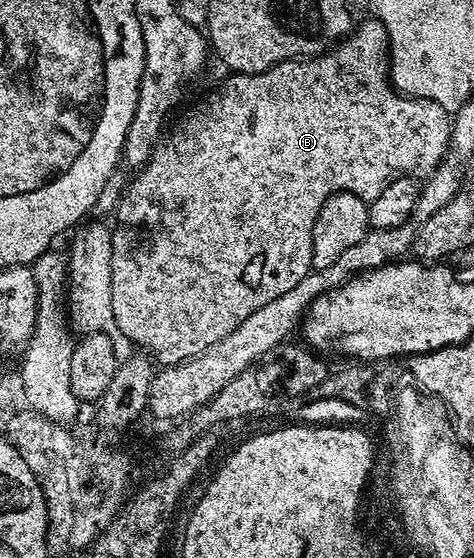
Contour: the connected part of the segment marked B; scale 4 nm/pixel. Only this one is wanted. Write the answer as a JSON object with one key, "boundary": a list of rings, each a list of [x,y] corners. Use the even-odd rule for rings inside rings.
{"boundary":[[[369,16],[365,23],[358,25],[348,36],[341,39],[340,43],[323,54],[317,55],[316,58],[307,58],[304,60],[290,60],[288,62],[280,62],[271,68],[267,68],[258,74],[239,74],[230,73],[224,81],[220,83],[221,91],[213,94],[210,98],[202,100],[198,106],[193,106],[171,129],[158,141],[153,148],[153,155],[149,157],[148,162],[136,171],[137,174],[133,178],[133,183],[124,187],[120,202],[117,203],[115,211],[115,219],[117,218],[118,226],[113,230],[113,251],[111,252],[111,308],[115,312],[115,324],[119,324],[119,332],[123,332],[123,336],[127,336],[134,347],[140,348],[142,351],[148,352],[154,363],[160,364],[162,367],[174,366],[180,362],[186,362],[189,358],[194,358],[197,354],[203,353],[211,348],[211,344],[219,344],[219,340],[223,340],[223,336],[227,336],[231,332],[235,332],[235,328],[239,328],[239,324],[243,324],[243,320],[247,320],[247,316],[251,316],[251,312],[259,312],[259,308],[263,308],[263,304],[271,304],[271,300],[276,300],[278,296],[283,296],[283,292],[291,292],[291,288],[295,288],[295,284],[299,284],[299,280],[303,280],[313,270],[313,229],[315,228],[315,220],[319,216],[319,208],[323,208],[325,199],[330,198],[332,194],[338,194],[340,190],[350,190],[355,196],[362,198],[364,202],[371,203],[392,181],[405,175],[428,176],[432,174],[434,168],[445,158],[445,153],[449,147],[449,137],[453,131],[453,123],[451,121],[450,111],[442,108],[439,104],[435,104],[426,98],[410,98],[393,89],[391,85],[391,59],[389,57],[389,37],[385,31],[385,26],[375,16]]]}

